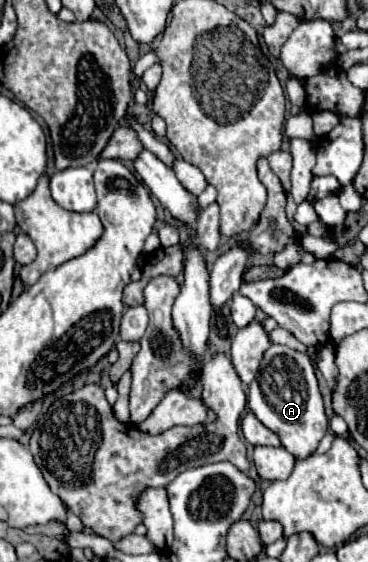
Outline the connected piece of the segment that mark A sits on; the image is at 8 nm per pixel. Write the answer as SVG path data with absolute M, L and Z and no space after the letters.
M272 344L262 358L260 372L248 390L248 406L254 416L278 434L282 446L296 458L310 456L328 430L324 402L314 374L312 360L288 346Z

